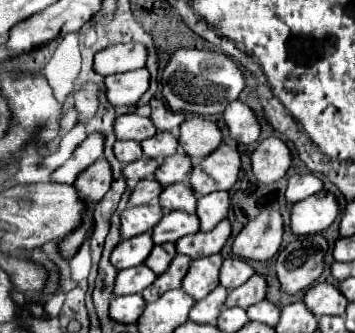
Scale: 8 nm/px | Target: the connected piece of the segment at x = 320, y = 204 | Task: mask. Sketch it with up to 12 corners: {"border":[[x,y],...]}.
{"border":[[331,192],[293,204],[297,236],[325,232],[339,214]]}

